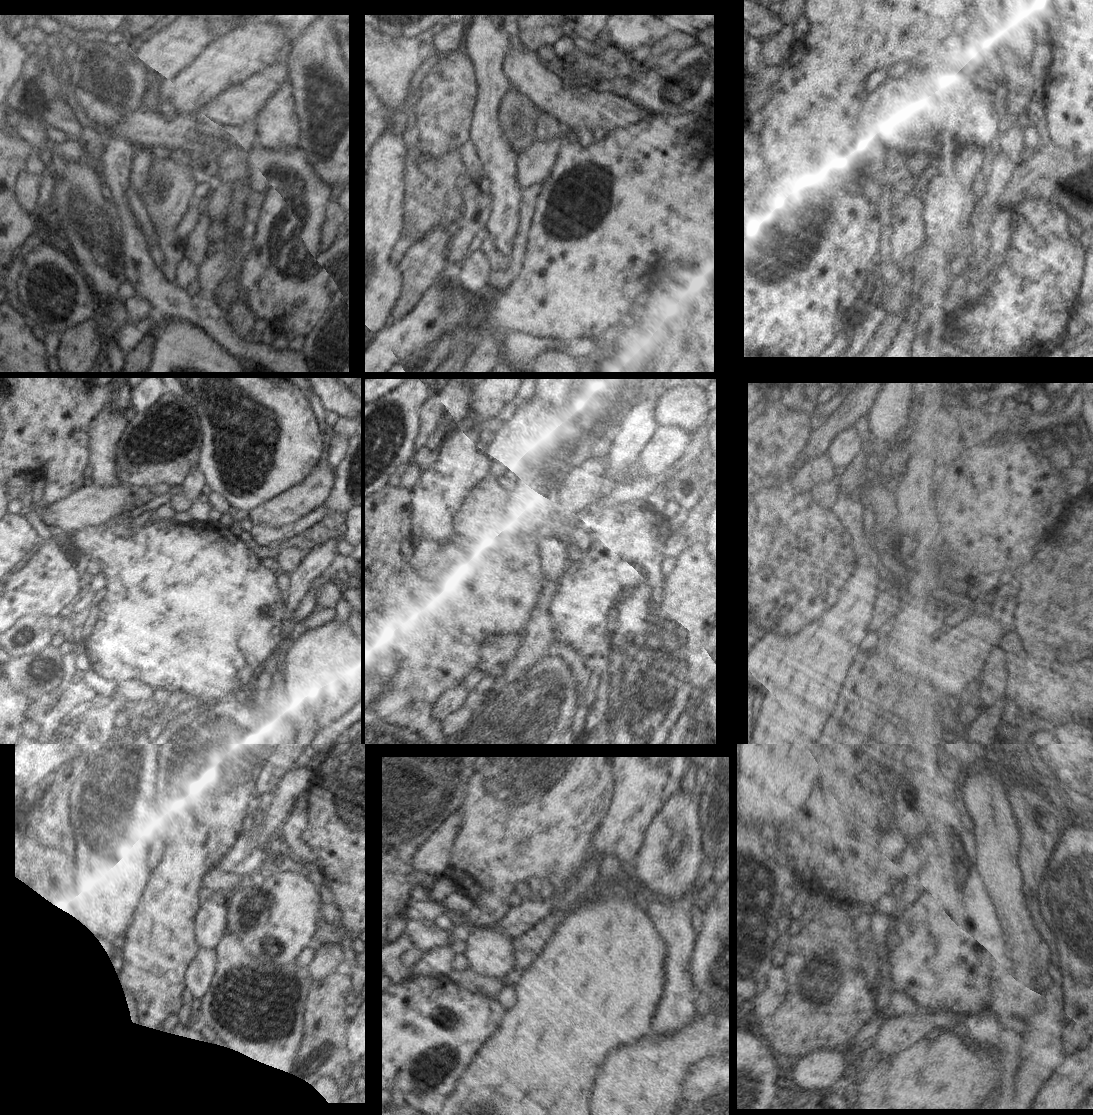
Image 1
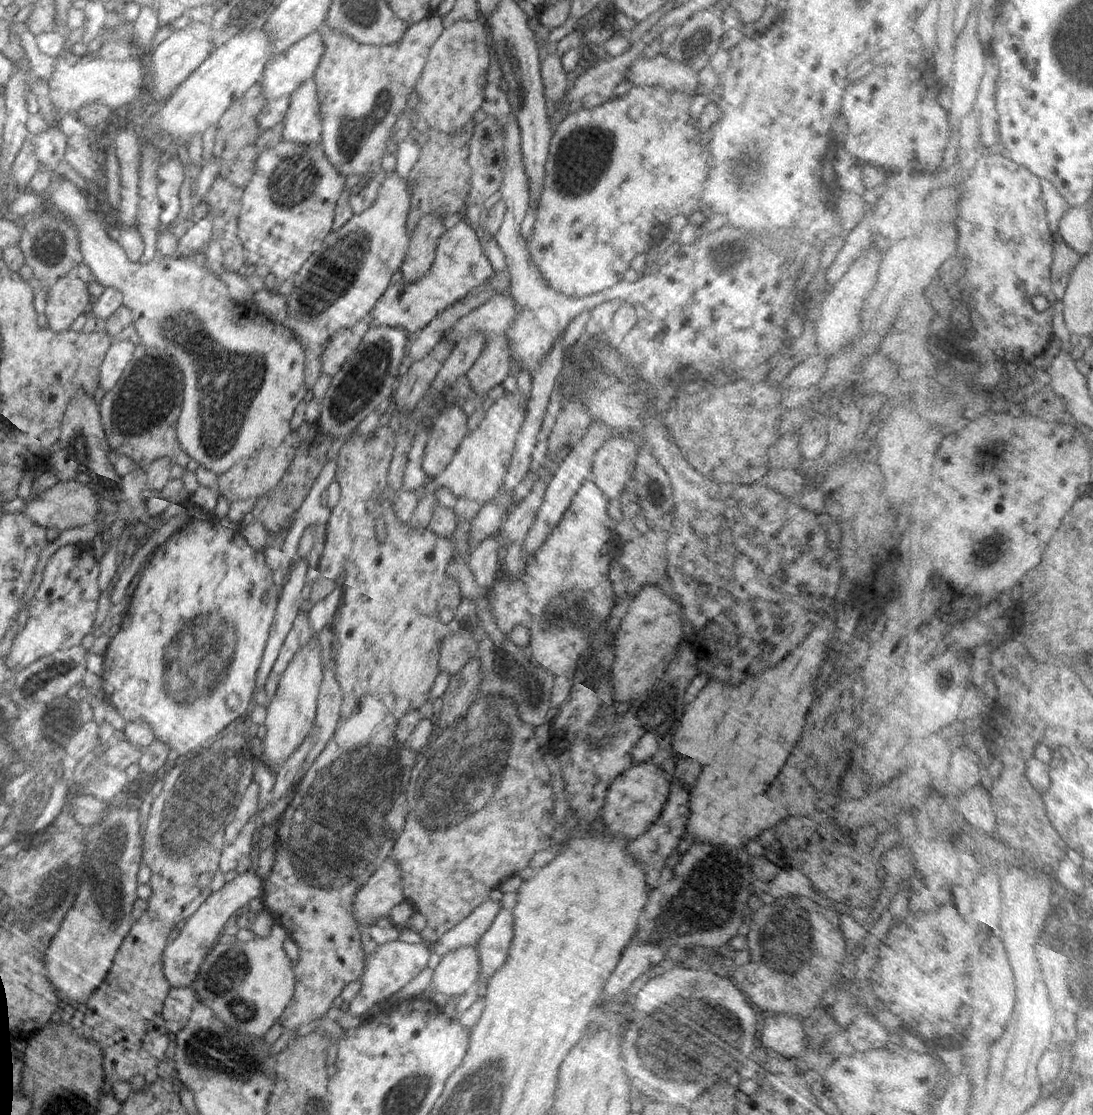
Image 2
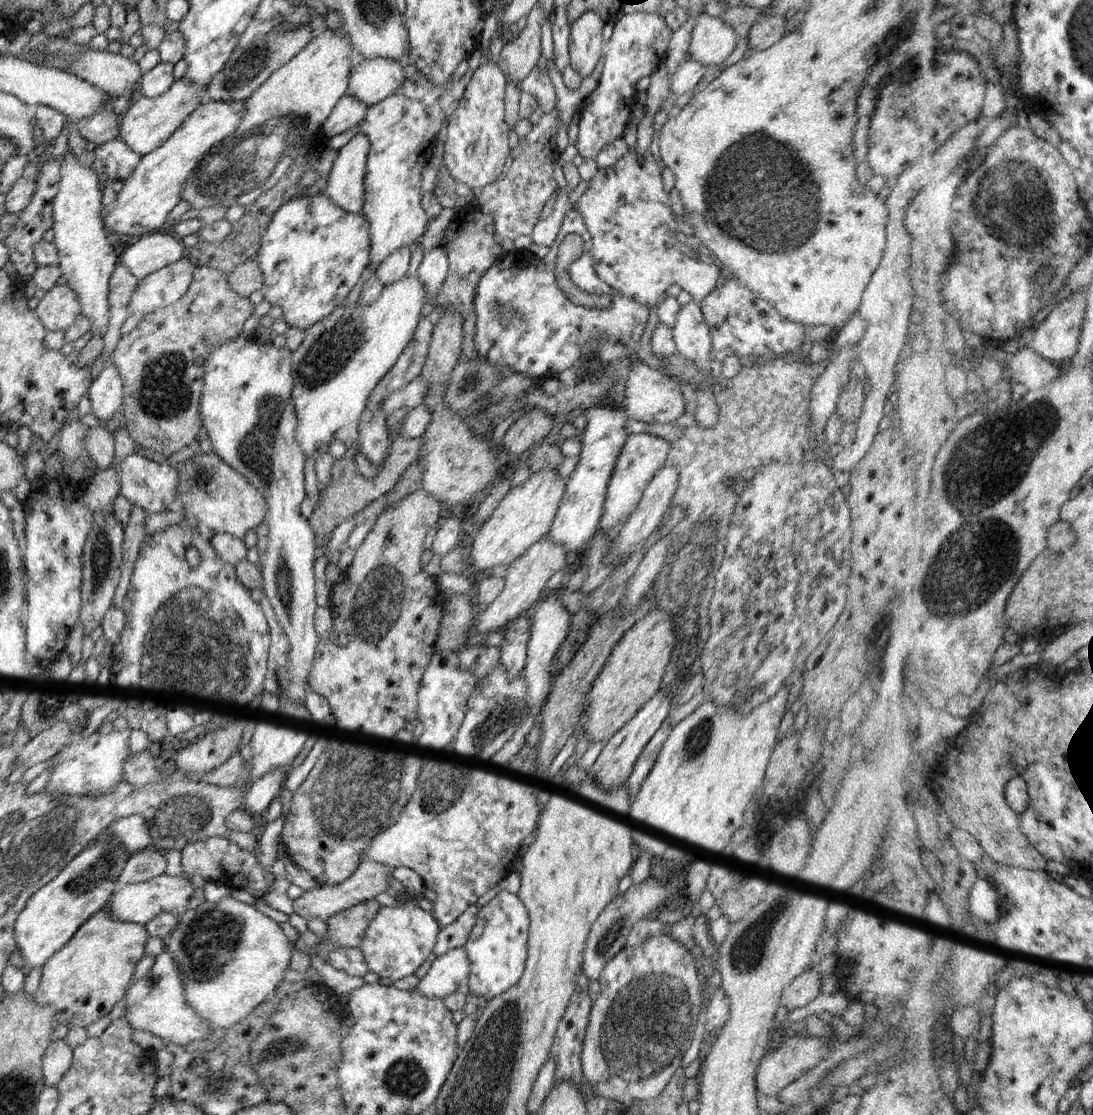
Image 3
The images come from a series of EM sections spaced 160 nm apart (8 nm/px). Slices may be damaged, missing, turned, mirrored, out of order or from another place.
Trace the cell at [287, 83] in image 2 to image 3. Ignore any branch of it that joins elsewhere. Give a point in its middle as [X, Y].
[372, 80]

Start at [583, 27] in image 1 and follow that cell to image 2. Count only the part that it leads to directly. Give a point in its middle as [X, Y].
[579, 6]

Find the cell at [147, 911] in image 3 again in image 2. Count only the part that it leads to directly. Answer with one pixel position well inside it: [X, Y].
[182, 959]

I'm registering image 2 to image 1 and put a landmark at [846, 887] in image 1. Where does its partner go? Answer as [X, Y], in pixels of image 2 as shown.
[824, 885]

